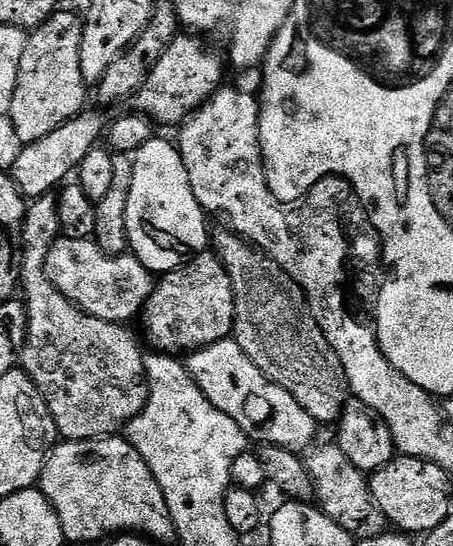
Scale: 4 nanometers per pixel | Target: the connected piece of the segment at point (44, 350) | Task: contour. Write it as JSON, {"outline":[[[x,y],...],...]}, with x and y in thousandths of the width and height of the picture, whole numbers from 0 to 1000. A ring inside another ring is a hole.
{"outline":[[[108,355],[73,366],[60,377],[57,403],[49,407],[44,425],[44,518],[53,533],[57,526],[53,553],[62,581],[55,639],[49,643],[44,665],[60,692],[75,698],[73,707],[91,723],[99,747],[106,749],[132,727],[128,716],[115,712],[115,705],[124,705],[128,694],[124,687],[137,683],[141,694],[146,690],[155,694],[159,676],[194,676],[194,658],[185,654],[185,661],[177,661],[168,654],[172,647],[155,647],[146,639],[146,628],[172,628],[172,636],[190,636],[190,628],[208,628],[208,636],[225,636],[225,650],[234,650],[234,658],[243,658],[243,672],[252,672],[252,694],[269,694],[265,709],[278,709],[278,716],[265,712],[230,716],[230,720],[278,720],[278,738],[269,738],[269,731],[252,731],[252,738],[243,738],[252,753],[269,753],[269,745],[278,745],[278,764],[252,786],[243,786],[243,791],[230,789],[230,800],[223,793],[212,793],[212,804],[245,802],[272,791],[280,777],[313,755],[322,740],[327,709],[318,700],[318,650],[311,650],[291,630],[278,628],[274,615],[252,614],[254,593],[232,592],[201,577],[188,577],[113,524],[97,491],[106,463],[130,430],[128,364],[117,355]],[[84,617],[110,617],[121,628],[84,628]]]}

